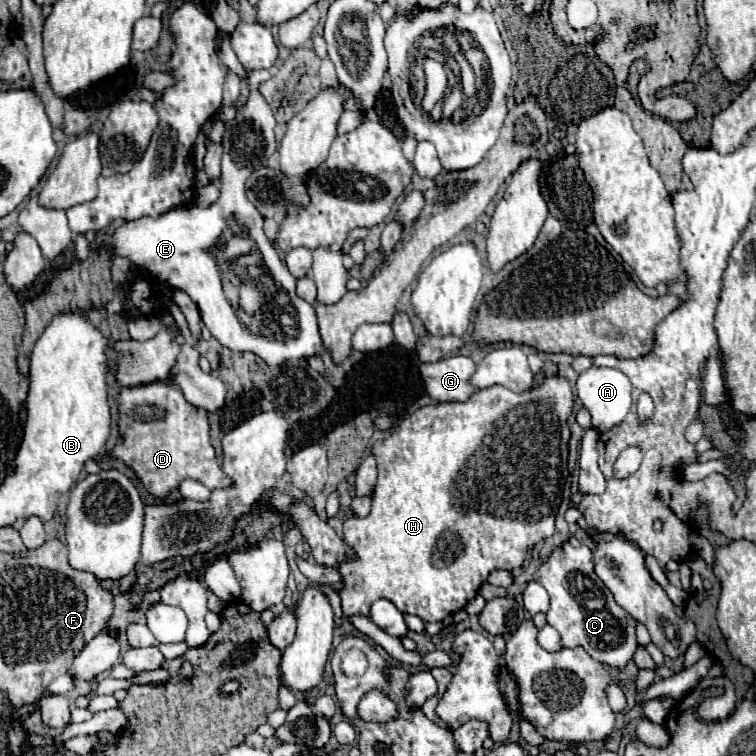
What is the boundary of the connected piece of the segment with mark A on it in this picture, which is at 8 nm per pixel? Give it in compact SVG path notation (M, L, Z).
M591 366L591 368L587 368L585 372L579 374L575 388L577 388L577 396L581 398L583 406L589 410L591 424L593 424L593 428L597 432L603 432L603 430L609 430L611 426L617 426L619 422L623 422L623 418L629 412L629 406L631 406L631 382L621 370Z

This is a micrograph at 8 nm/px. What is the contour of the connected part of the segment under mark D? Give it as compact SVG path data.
M153 382L153 384L137 386L137 388L121 388L121 392L117 394L117 404L119 404L119 420L117 420L119 430L117 430L117 434L121 436L121 442L117 442L113 446L109 456L125 462L141 478L141 482L149 494L153 494L157 498L165 498L173 490L177 490L179 484L187 478L199 480L209 490L229 488L233 484L231 478L217 464L215 450L213 450L211 438L209 438L207 412L193 408L183 398L183 392L179 390L179 386L167 384L167 382Z

